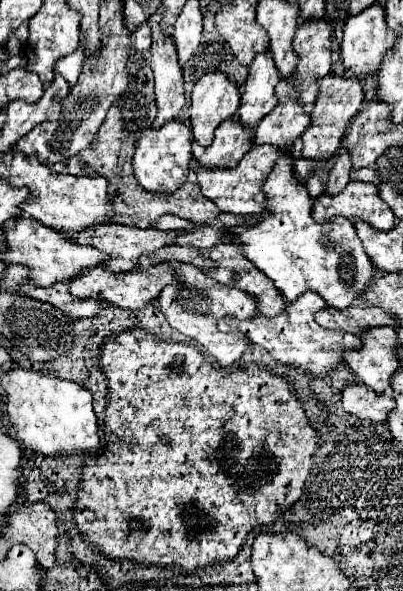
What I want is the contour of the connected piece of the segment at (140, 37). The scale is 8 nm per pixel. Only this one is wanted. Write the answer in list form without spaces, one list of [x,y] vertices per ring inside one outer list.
[[[147,22],[139,26],[139,30],[133,34],[133,46],[139,50],[149,50],[151,48],[151,28]]]

